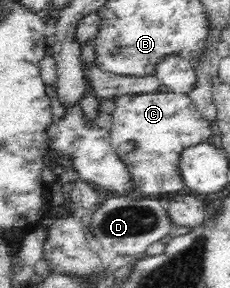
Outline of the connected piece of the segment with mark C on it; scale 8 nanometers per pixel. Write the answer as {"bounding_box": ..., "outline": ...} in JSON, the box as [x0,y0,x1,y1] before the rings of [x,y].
{"bounding_box":[109,91,212,198],"outline":[[[156,91],[152,94],[118,98],[118,110],[111,116],[109,137],[112,148],[128,166],[136,185],[136,197],[160,198],[182,190],[180,154],[189,146],[205,143],[212,136],[210,121],[197,110],[188,94]]]}

